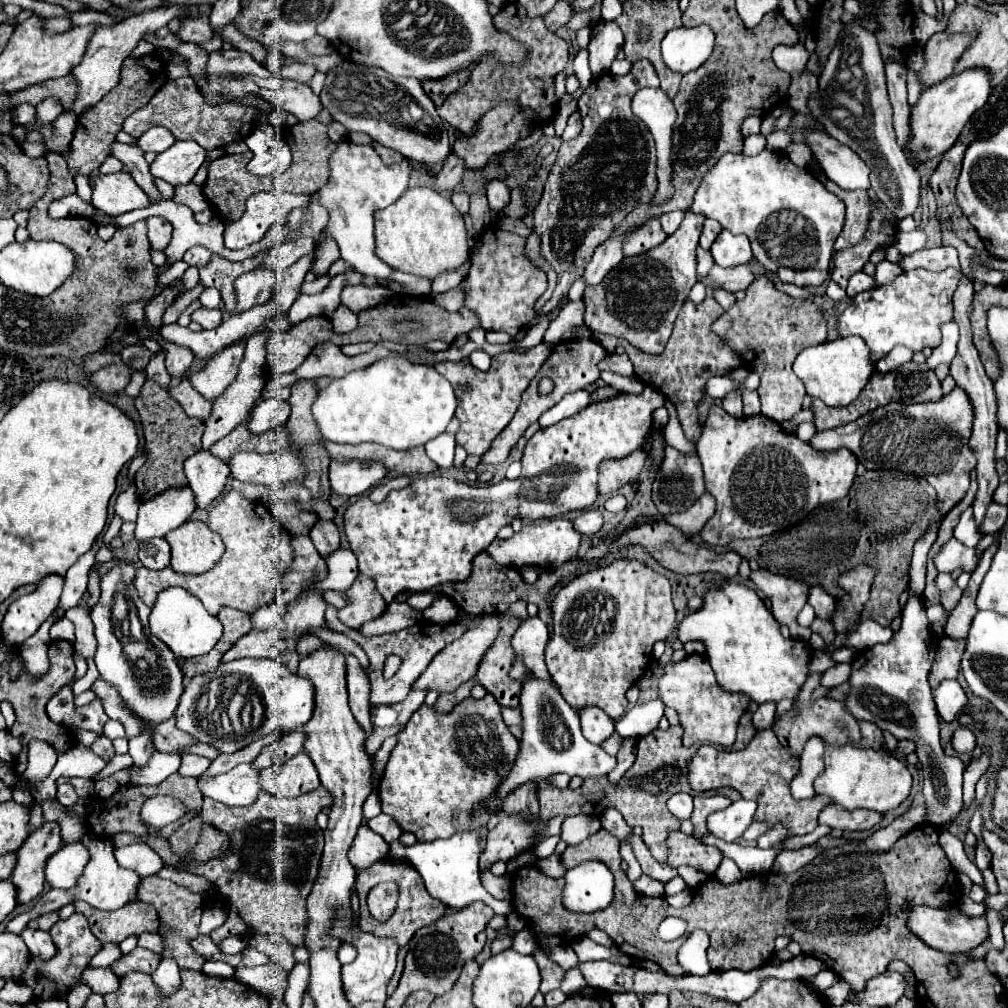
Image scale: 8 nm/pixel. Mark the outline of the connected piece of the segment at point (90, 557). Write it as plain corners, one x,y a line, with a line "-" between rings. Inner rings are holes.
97,548
89,550
83,560
79,560
75,566
71,566
71,570
67,570
63,598
59,602
59,608
63,612
69,610
69,608
73,608
73,606
77,606
77,602
87,592
87,574
89,574
91,566
95,564
95,556
97,556

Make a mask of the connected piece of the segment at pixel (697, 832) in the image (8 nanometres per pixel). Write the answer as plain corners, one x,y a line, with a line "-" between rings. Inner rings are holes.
697,796
695,798
695,810
691,816
693,822
693,838
697,838
699,842
703,842
705,836
709,836
709,828
707,828
707,816
713,810
723,810
731,804
731,800
727,796

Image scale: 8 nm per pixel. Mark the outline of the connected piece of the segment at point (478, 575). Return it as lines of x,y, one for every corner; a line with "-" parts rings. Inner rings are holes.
481,552
485,556
477,556
475,562
473,562
473,574
471,578
467,578
465,582
447,582
445,584
445,594
449,598
453,598
453,602
467,614
497,614
501,610
507,610
509,604
517,602
517,600
525,600
525,602
533,602
539,606
541,610
541,618
549,624
549,630
553,634
553,628
551,628
551,592
555,586
559,584
569,584
573,578
589,572
589,562
583,560
583,558
571,558
567,564
559,566
557,570
549,570
549,572
543,572
539,576
539,580
535,584
527,584
519,570
513,568
513,566
501,566
497,564
489,552

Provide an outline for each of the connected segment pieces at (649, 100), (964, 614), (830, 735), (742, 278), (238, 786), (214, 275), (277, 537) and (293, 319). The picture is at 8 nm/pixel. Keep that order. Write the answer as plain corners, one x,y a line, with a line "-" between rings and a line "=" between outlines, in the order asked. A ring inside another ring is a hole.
643,88
633,96
633,114
649,126
655,138
659,190
653,202
663,202
671,196
671,130
677,118
673,100
661,88
=
995,532
995,542
983,552
981,560
979,560
979,566
975,568
975,572
971,574
971,580
969,580
969,586
967,590
963,592
961,596
961,602
957,604
957,608
949,614
949,620
947,620
947,626
945,626
945,634
951,636
951,638
965,638
967,632
969,632
969,626
973,622
973,616
977,614
977,606
975,606
975,598
977,598
977,590
983,582
983,576
987,574
989,566
991,566
991,560
997,552
997,542
999,542
999,536
1001,532
=
817,672
817,674
811,674
809,678
807,678
807,682
803,684
803,688
801,688
801,694
799,694
799,698
797,698
797,702
801,704
801,714
797,716
797,718
791,718
791,712
787,712
787,714
783,714
777,722
775,722
775,726
773,726
773,732
777,734
777,738
779,738
779,742
785,746
785,750
789,752
789,754
793,754
793,756
801,756
801,752
803,752
803,746
805,746
805,742
811,738
811,736
823,736
825,740
829,740
829,742
835,742
835,744
845,744
847,740
845,740
845,736
843,736
843,730
849,730
851,734
855,734
855,738
861,738
861,732
859,732
859,724
853,720
853,716
847,712
843,701
837,701
827,698
819,698
813,705
809,706
809,698
811,698
811,694
813,694
813,690
815,688
819,688
819,684
821,684
821,672
-
839,722
843,722
843,730
839,730
837,728
837,724
=
713,264
713,268
709,270
707,276
699,278
701,284
705,284
705,288
723,288
731,294
735,292
741,292
741,290
747,290
747,286
755,280
755,276
751,274
749,266
743,264
743,266
737,266
737,268
721,268
717,264
=
243,764
217,778
201,780
199,788
203,796
227,806
249,806
263,792
261,770
257,770
253,764
=
265,248
257,256
251,256
251,258
241,260
241,262
231,262
231,260
219,256
219,254
213,254
209,264
199,268
199,274
201,274
199,284
204,289
210,287
221,288
223,290
223,304
225,304
227,314
231,314
231,316
239,314
239,310
237,310
237,294
235,294
235,280
241,274
253,270
255,266
261,266
267,256
269,256
269,248
=
229,490
225,498
209,512
209,526
221,536
225,544
225,554
219,564
215,564
209,572
201,576
191,574
175,574
171,568
163,570
147,570
143,564
137,564
135,570
135,588
139,598
153,606
157,594
169,586
181,586
203,602
209,614
217,614
223,606
231,606
243,612
255,612
263,604
271,604
275,596
281,592
281,580
285,570
295,560
291,548
291,534
285,530
261,502
247,500
239,490
=
347,270
343,274
337,274
331,278
331,284
319,292
319,294
301,294
299,300
295,300
295,306
289,310
289,322
299,324
311,316
331,316
337,306
341,304
341,290
345,284
361,284
363,276
355,270

